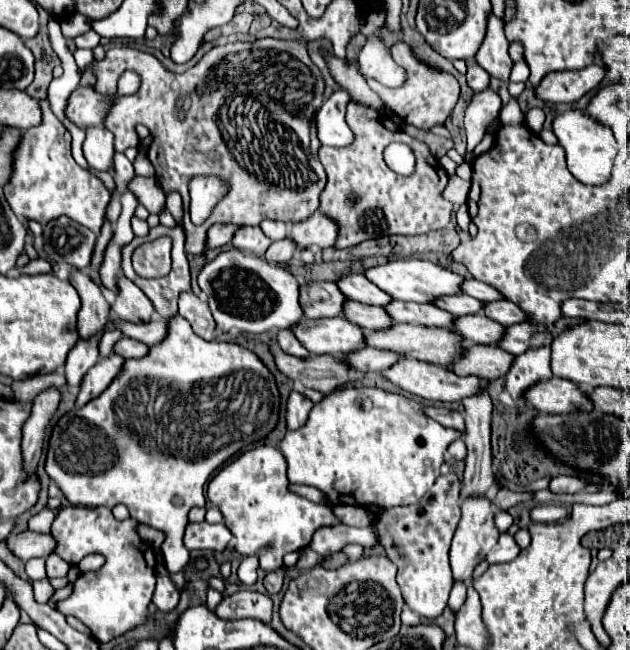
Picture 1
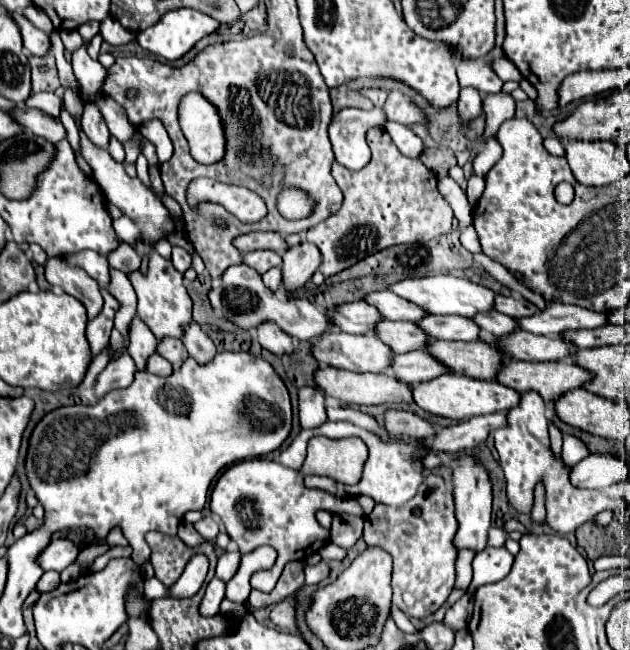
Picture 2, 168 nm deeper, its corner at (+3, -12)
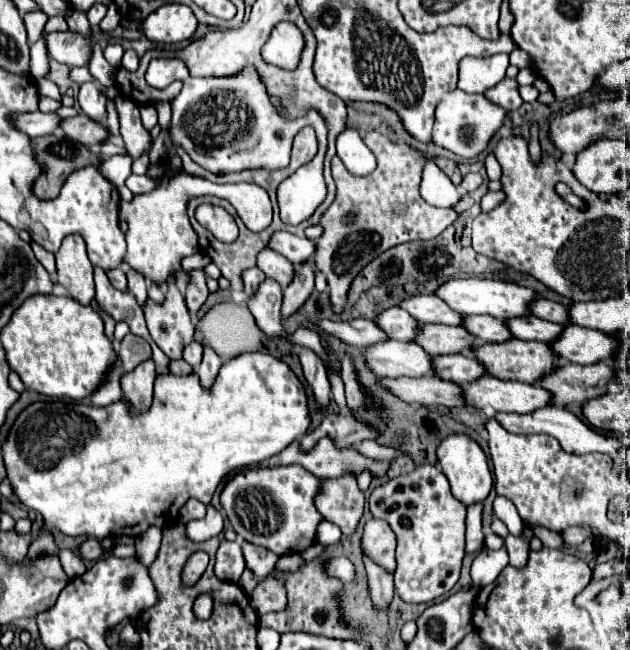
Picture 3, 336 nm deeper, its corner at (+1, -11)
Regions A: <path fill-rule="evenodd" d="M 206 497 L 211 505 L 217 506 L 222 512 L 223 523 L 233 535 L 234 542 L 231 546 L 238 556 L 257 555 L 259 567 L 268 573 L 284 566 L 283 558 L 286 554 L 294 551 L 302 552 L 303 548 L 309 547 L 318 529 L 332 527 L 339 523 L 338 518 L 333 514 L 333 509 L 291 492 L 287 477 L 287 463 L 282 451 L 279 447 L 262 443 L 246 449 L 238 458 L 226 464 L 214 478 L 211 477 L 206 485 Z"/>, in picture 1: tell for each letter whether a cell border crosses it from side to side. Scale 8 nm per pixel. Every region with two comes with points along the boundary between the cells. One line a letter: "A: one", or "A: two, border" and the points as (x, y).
A: one

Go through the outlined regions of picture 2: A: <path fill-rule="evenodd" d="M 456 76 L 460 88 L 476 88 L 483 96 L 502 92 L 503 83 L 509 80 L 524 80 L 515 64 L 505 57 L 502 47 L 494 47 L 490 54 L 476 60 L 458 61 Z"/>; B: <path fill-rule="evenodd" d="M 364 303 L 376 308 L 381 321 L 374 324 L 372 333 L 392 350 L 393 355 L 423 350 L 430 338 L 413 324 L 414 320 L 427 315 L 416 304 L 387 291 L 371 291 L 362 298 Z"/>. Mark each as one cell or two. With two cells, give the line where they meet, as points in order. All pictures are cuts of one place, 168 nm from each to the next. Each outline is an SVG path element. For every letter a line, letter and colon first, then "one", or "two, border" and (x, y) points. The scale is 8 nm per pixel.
A: two, border (504, 55), (495, 56), (488, 63), (503, 82)
B: two, border (382, 319), (397, 320), (412, 321)

